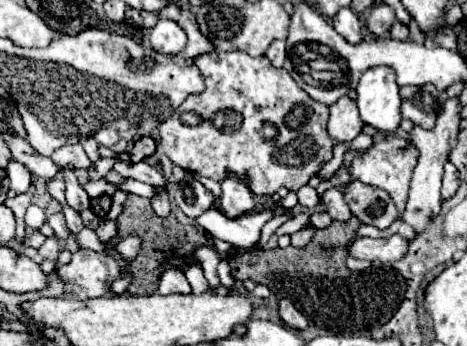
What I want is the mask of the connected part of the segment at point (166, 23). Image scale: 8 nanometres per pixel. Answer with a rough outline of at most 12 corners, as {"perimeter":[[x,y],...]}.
{"perimeter":[[168,18],[152,28],[152,48],[178,54],[186,46],[186,34]]}

